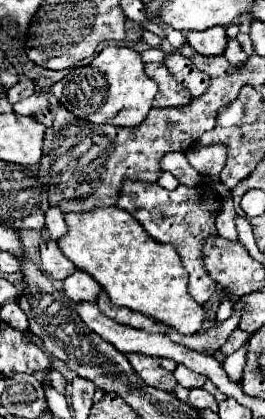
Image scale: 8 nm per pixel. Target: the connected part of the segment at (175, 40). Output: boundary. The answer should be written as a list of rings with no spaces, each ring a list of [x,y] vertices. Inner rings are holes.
[[[153,17],[151,19],[151,22],[157,24],[159,27],[161,27],[164,30],[166,34],[166,39],[174,49],[177,50],[185,44],[185,37],[183,36],[182,32],[177,31],[171,28],[170,26],[166,25],[157,17]]]

